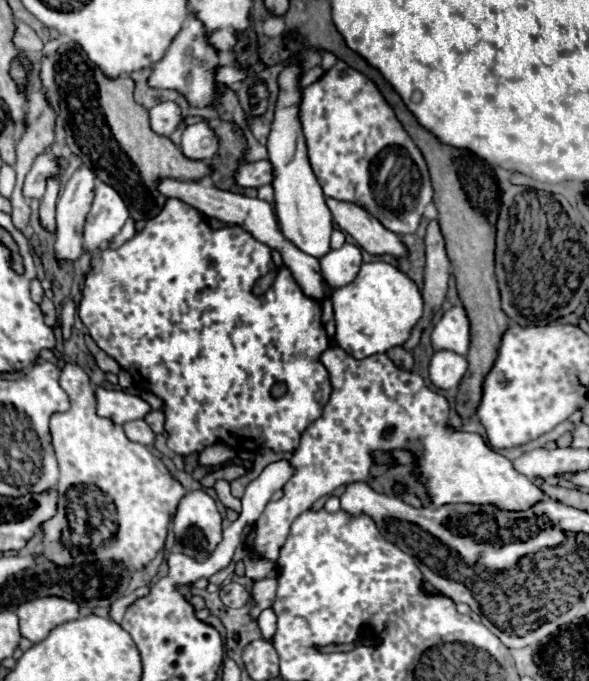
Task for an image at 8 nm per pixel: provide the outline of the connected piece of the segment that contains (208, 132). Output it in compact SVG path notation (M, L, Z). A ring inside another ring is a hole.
M206 122L192 124L182 134L182 152L190 160L210 160L218 152L218 136Z

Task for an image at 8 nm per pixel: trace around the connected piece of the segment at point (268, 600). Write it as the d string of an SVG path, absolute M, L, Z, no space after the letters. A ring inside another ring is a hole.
M266 578L266 580L254 580L252 584L252 600L254 606L250 608L250 618L258 620L258 616L262 614L262 610L270 608L274 598L276 598L277 581L274 578Z

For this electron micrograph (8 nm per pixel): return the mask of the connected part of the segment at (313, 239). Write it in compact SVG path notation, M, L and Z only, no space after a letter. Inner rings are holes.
M286 66L278 76L282 92L276 102L274 122L268 136L268 160L274 166L274 180L272 180L274 210L284 238L290 240L302 252L322 258L330 250L330 234L332 234L330 210L324 202L322 188L316 176L312 174L312 168L306 158L306 144L298 122L298 102L300 102L298 76L300 70L296 66Z

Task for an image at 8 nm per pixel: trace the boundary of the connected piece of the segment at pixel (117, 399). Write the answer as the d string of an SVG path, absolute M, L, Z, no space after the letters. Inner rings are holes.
M98 386L96 410L98 410L98 416L104 416L114 424L126 424L130 420L144 418L150 412L150 406L140 396Z

